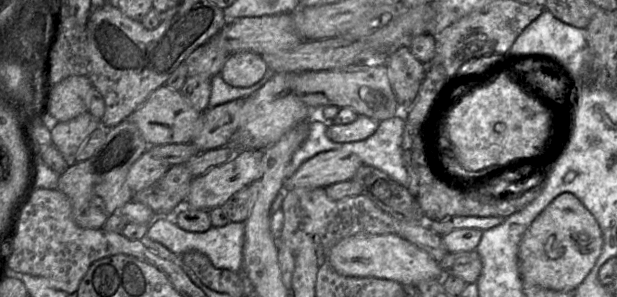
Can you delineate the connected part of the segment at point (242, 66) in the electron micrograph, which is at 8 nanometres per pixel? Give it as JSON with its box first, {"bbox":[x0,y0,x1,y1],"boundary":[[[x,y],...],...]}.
{"bbox":[219,51,267,88],"boundary":[[[241,51],[228,56],[219,74],[227,84],[244,88],[260,81],[267,68],[260,54]]]}

